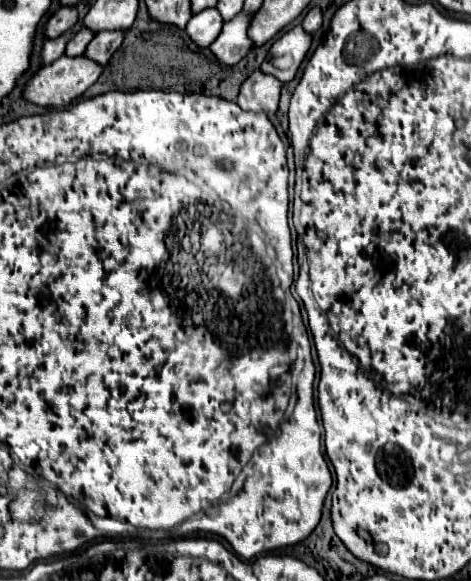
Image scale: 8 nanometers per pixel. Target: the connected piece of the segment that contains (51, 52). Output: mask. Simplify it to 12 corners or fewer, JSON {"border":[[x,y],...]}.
{"border":[[68,34],[46,40],[42,50],[44,64],[52,64],[64,54]]}

